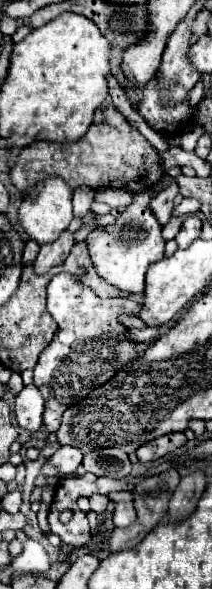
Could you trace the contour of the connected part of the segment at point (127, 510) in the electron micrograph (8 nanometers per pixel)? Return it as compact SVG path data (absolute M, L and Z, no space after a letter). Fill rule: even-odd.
M124 502L116 504L112 520L114 520L116 528L128 528L128 526L132 526L136 522L136 510L134 510L132 502L128 502L128 504L124 504Z

